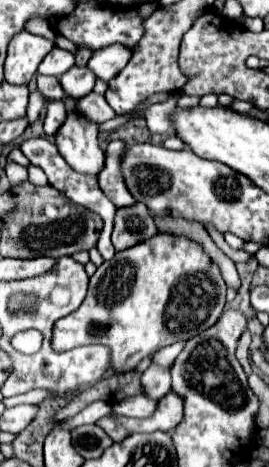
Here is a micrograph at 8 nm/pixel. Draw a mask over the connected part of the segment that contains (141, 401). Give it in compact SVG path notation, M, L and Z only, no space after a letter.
M144 395L126 397L112 405L112 413L122 415L122 417L148 417L154 413L154 409L156 409L156 401Z

